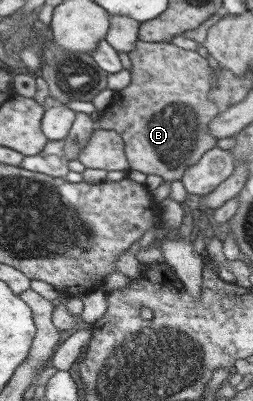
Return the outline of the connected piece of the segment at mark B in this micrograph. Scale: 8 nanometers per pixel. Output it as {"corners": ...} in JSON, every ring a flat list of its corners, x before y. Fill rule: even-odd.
{"corners":[[138,39,135,42,135,47,127,54,131,61,131,70,129,71,130,82,127,84,127,87,113,92,112,103,100,112,99,129,116,131,122,137,122,141,125,145,125,154,130,161,131,170,138,171,146,176,157,175,163,179,167,179,168,182,180,181,180,178,186,173,187,168,190,168,192,165,197,165,198,161,202,159,207,151,216,148,216,140,214,137,211,137,209,130,210,121,214,120,215,116,217,116,219,112,223,112,226,107,224,104,217,104,207,99,208,91,211,89,212,83,215,83,216,77,213,75,215,69,211,68,211,61,207,61,207,57,203,57,203,53,181,49,179,46,173,45,170,41,144,42]]}

